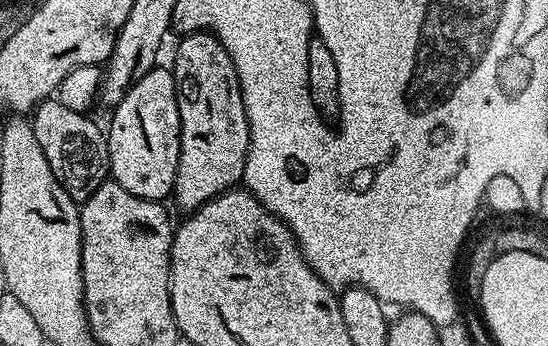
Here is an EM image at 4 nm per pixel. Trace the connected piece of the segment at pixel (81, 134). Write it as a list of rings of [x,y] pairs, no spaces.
[[[52,96],[39,103],[29,118],[37,136],[37,144],[41,144],[41,152],[45,152],[49,168],[53,168],[53,176],[57,176],[61,188],[65,188],[65,192],[69,192],[77,204],[93,196],[93,192],[97,192],[97,188],[108,181],[111,168],[104,127],[99,127],[87,117],[91,116],[84,112],[73,112],[73,108],[65,108],[58,97]]]

